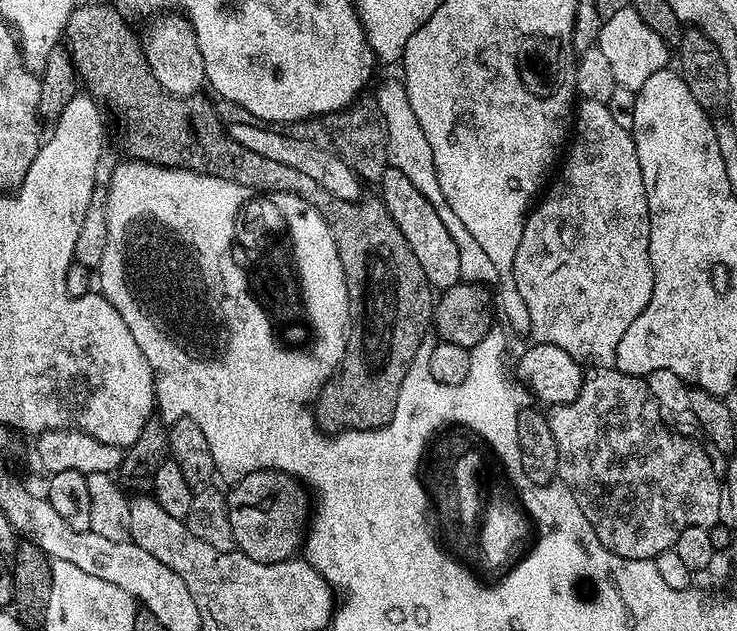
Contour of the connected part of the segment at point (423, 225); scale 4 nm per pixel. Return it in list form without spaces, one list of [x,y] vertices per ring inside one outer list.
[[[391,166],[382,174],[378,188],[380,188],[379,199],[384,201],[386,210],[390,218],[394,218],[398,230],[402,230],[402,238],[410,242],[410,250],[414,250],[414,258],[418,258],[418,266],[422,266],[422,274],[426,274],[426,282],[436,290],[461,283],[459,276],[461,264],[458,259],[457,244],[450,238],[449,231],[442,226],[437,211],[431,208],[421,191],[410,182],[409,178],[406,178],[405,174],[402,174],[401,170],[394,170]]]

